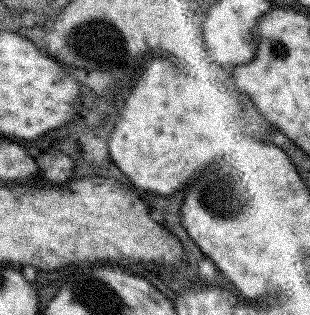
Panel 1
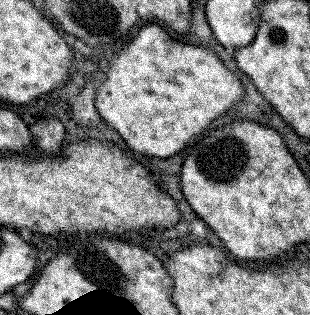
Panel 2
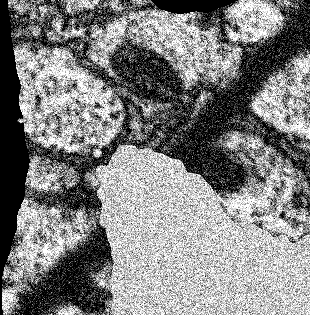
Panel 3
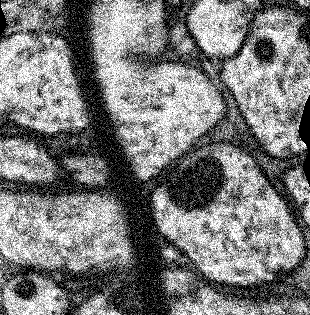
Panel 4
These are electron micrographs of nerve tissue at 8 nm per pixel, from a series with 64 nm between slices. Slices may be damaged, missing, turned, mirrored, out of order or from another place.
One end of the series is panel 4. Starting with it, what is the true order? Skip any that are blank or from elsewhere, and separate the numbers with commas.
4, 2, 1, 3

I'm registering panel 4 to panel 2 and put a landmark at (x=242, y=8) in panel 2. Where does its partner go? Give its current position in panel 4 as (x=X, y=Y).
(x=228, y=16)

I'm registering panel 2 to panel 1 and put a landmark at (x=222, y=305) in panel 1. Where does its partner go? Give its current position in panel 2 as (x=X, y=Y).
(x=210, y=261)

